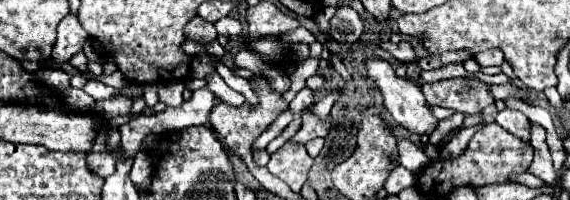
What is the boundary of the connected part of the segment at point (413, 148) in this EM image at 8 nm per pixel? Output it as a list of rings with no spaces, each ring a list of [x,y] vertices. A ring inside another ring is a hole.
[[[397,137],[397,145],[399,145],[399,163],[409,169],[411,173],[419,173],[427,163],[427,155],[423,153],[423,147],[419,143],[415,143],[411,137]]]

